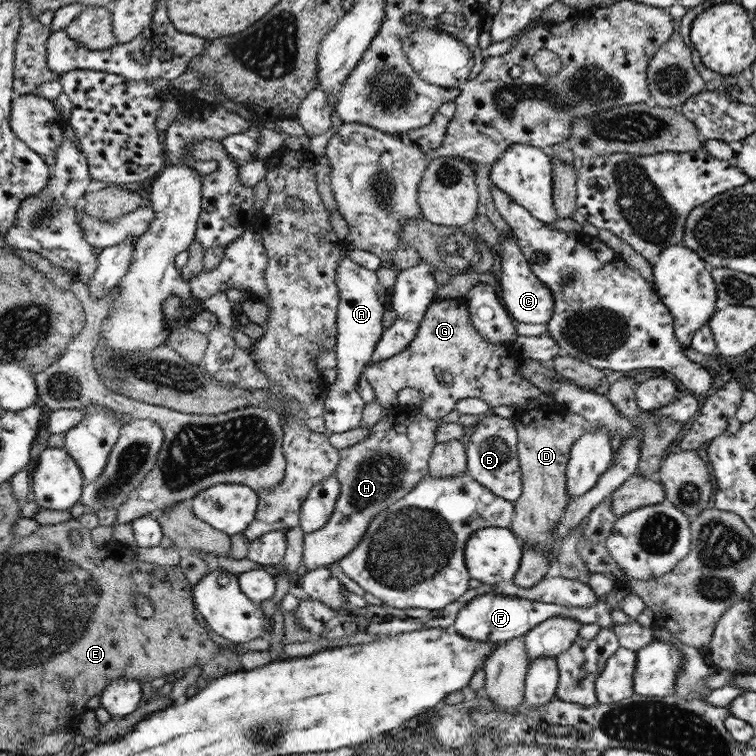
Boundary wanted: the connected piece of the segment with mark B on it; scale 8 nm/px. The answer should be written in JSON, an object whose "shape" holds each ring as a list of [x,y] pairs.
{"shape":[[[487,413],[485,418],[477,422],[476,430],[468,440],[467,450],[467,473],[469,473],[479,484],[489,488],[499,498],[515,503],[522,495],[522,472],[520,469],[518,449],[518,435],[512,419],[502,418],[494,413]]]}

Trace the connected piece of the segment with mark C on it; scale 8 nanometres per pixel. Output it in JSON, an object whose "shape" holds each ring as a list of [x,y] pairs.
{"shape":[[[501,236],[500,252],[502,260],[502,278],[500,278],[500,297],[504,306],[516,324],[547,323],[553,315],[555,300],[551,290],[538,279],[530,269],[526,257],[522,254],[515,236]]]}

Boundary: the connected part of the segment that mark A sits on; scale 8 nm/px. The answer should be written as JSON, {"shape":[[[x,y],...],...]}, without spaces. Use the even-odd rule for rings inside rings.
{"shape":[[[343,256],[339,265],[338,285],[340,296],[338,312],[338,335],[335,352],[337,356],[337,377],[327,391],[324,420],[329,433],[339,433],[360,426],[364,399],[358,393],[358,378],[361,370],[371,361],[372,353],[377,347],[383,333],[382,315],[390,307],[392,290],[378,282],[377,275],[355,264],[348,256]]]}

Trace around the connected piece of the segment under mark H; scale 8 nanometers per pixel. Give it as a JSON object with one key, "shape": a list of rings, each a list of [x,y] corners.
{"shape":[[[396,404],[385,408],[384,416],[374,426],[370,427],[368,438],[362,442],[339,451],[339,464],[335,469],[341,492],[336,502],[333,514],[325,526],[310,533],[304,533],[303,564],[306,570],[312,571],[320,567],[329,567],[355,551],[362,543],[370,522],[385,511],[386,508],[403,498],[416,487],[420,480],[429,472],[429,460],[436,446],[436,429],[441,420],[428,420],[419,406],[402,406]]]}

